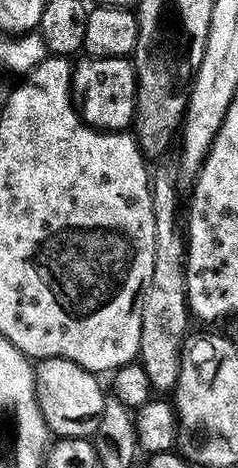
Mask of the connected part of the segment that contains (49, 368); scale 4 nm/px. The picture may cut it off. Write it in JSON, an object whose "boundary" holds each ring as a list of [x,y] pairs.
{"boundary":[[[42,359],[36,364],[35,378],[37,380],[37,404],[45,424],[57,439],[88,439],[92,440],[97,433],[97,422],[105,408],[107,391],[101,388],[101,383],[94,372],[83,369],[66,359]]]}

